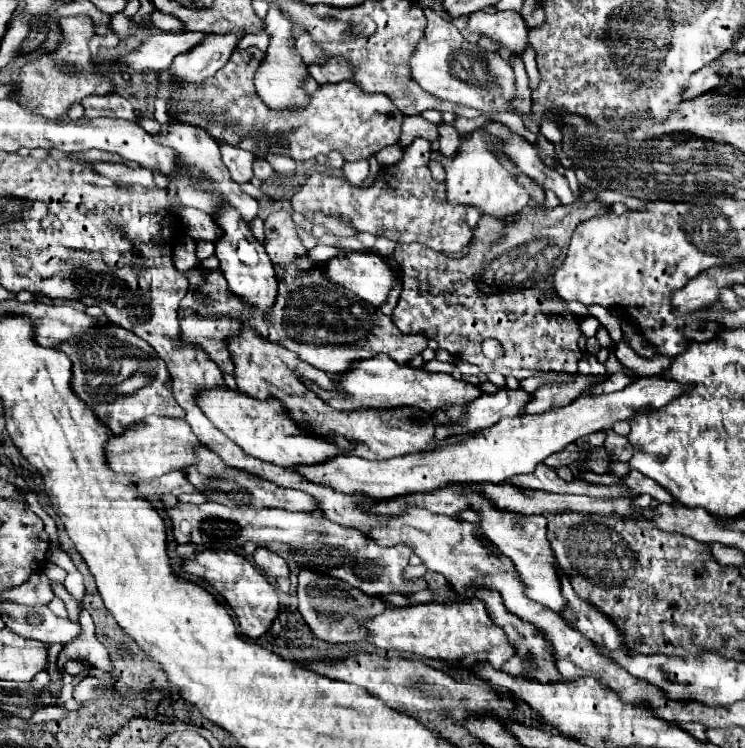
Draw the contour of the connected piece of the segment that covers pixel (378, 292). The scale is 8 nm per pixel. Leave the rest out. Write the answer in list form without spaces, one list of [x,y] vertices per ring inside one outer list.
[[[346,251],[336,255],[326,263],[324,273],[330,283],[350,289],[374,307],[380,307],[386,301],[392,285],[396,283],[396,275],[390,265],[380,255],[368,251]]]

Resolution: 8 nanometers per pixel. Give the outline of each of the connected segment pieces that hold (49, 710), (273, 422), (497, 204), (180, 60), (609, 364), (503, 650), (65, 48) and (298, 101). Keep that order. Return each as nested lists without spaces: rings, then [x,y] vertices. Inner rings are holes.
[[[42,707],[32,715],[32,723],[46,723],[52,719],[62,719],[66,715],[68,715],[68,711],[62,707]]]
[[[208,389],[204,395],[200,395],[200,409],[204,415],[226,435],[230,437],[238,447],[242,447],[248,455],[262,459],[266,463],[296,469],[300,465],[320,465],[324,461],[330,461],[334,457],[346,455],[354,449],[354,443],[346,439],[340,433],[314,433],[302,429],[286,411],[282,401],[278,399],[252,399],[244,393],[234,393],[232,389]]]
[[[484,129],[472,131],[472,137],[466,139],[454,159],[444,159],[444,169],[446,169],[446,185],[448,185],[448,201],[452,205],[464,205],[464,207],[476,207],[482,215],[490,215],[494,219],[504,219],[504,217],[514,217],[518,215],[526,205],[528,205],[528,193],[524,187],[508,175],[506,167],[492,155],[492,147],[502,149],[502,141],[498,137],[488,135]]]
[[[242,29],[236,33],[210,33],[202,43],[198,43],[190,51],[176,55],[170,71],[182,81],[202,83],[226,65],[244,35],[246,33]]]
[[[610,351],[609,357],[604,363],[604,366],[609,375],[614,373],[629,375],[629,370],[618,361],[613,351]]]
[[[468,599],[452,605],[440,605],[440,603],[426,603],[426,605],[410,605],[410,607],[388,607],[382,615],[376,615],[372,619],[366,619],[362,623],[368,629],[368,641],[380,649],[396,649],[414,653],[428,659],[440,659],[450,665],[458,667],[474,667],[476,663],[490,663],[494,669],[500,669],[512,655],[514,647],[510,647],[504,631],[496,627],[480,599]]]
[[[88,15],[78,17],[62,17],[60,25],[64,29],[64,41],[60,49],[52,55],[46,55],[42,59],[34,59],[20,71],[20,105],[24,105],[30,111],[36,111],[38,115],[46,119],[58,119],[66,115],[72,103],[82,101],[88,95],[106,95],[112,89],[112,81],[94,69],[88,41],[94,35],[94,25]]]
[[[272,9],[268,11],[268,17],[264,19],[266,21],[266,29],[268,33],[272,35],[272,41],[270,41],[270,47],[266,51],[266,59],[264,63],[258,67],[256,71],[256,89],[258,89],[258,95],[262,97],[262,101],[270,107],[270,109],[288,109],[288,107],[302,107],[308,99],[308,93],[302,89],[302,77],[308,75],[304,63],[300,63],[300,55],[296,55],[296,51],[290,47],[290,37],[292,37],[292,21]]]

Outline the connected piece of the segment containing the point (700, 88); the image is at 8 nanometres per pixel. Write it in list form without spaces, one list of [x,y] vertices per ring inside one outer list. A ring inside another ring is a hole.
[[[706,65],[704,69],[696,71],[690,77],[688,87],[684,91],[684,99],[694,99],[694,97],[698,97],[702,93],[708,93],[710,89],[714,89],[714,87],[718,87],[722,83],[720,75],[716,75],[716,71],[708,71],[708,67],[712,67],[712,65]]]

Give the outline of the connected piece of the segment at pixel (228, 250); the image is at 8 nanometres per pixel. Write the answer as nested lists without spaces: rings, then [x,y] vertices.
[[[224,207],[218,213],[216,221],[226,231],[224,237],[220,241],[216,241],[216,255],[220,259],[220,271],[228,281],[228,289],[238,299],[242,299],[242,303],[246,303],[250,309],[268,313],[274,307],[276,295],[278,295],[278,281],[276,281],[276,273],[274,273],[270,257],[266,255],[264,247],[252,235],[250,225],[240,223],[240,215],[236,215],[236,211],[232,211],[232,207]]]

